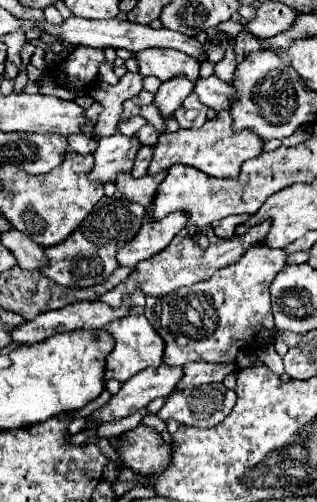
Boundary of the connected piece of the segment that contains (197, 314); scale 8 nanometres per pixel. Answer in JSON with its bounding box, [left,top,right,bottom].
[146,245,300,367]

